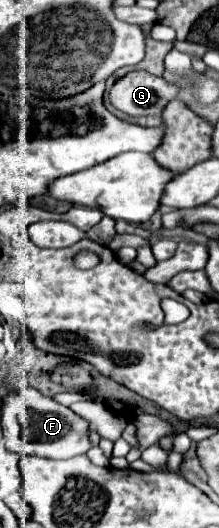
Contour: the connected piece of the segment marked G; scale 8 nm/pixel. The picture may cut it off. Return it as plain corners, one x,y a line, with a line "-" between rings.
135,70
119,78
109,90
109,102
113,108
127,116
157,116
177,94
165,78
157,78
149,72

